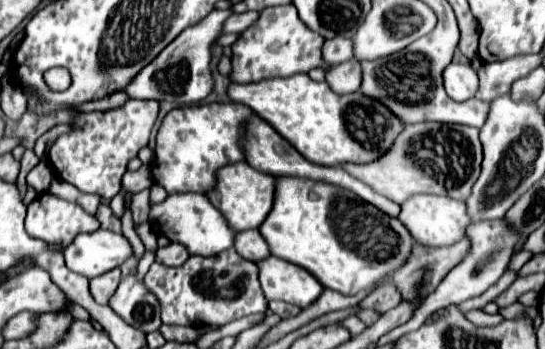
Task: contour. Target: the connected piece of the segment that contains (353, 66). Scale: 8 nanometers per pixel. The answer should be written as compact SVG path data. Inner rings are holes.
M356 59L334 65L328 73L326 73L326 83L330 85L330 89L338 95L344 93L354 93L360 89L362 83L362 69L360 63Z

